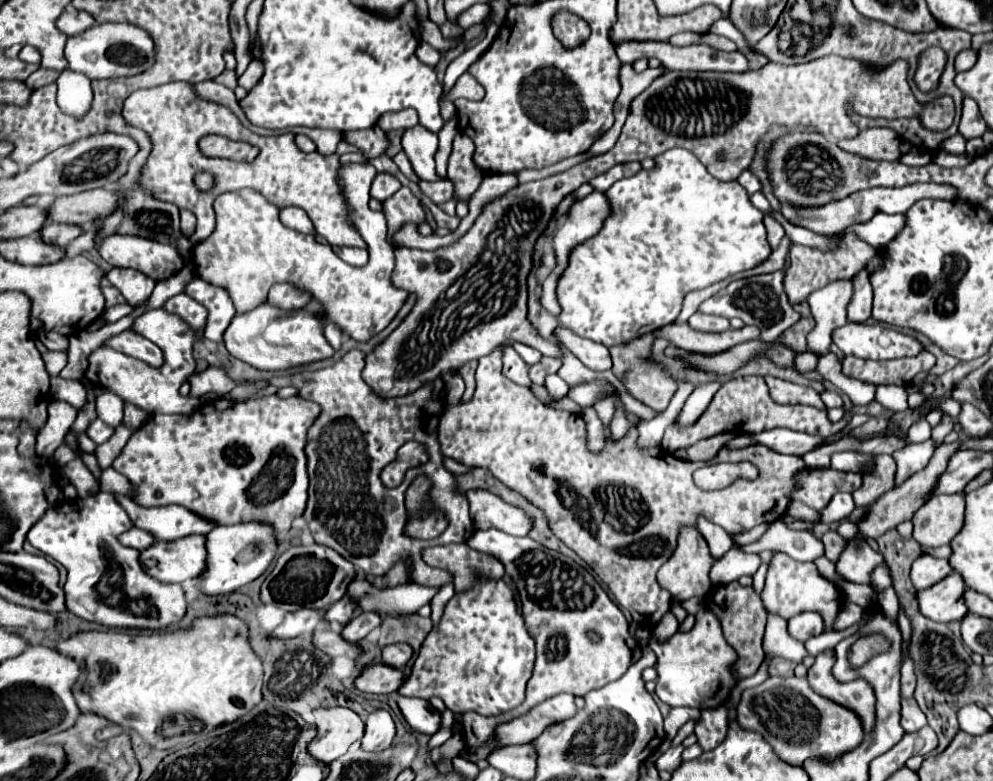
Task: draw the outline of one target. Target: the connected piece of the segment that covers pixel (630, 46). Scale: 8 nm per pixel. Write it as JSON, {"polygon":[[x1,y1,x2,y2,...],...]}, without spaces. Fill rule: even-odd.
{"polygon":[[646,40,646,42,618,42,616,44,616,54,622,64,634,64,638,58,658,58,662,66,668,70,714,70,714,72,746,72,750,70,750,62,736,50,736,52,722,52,714,50,706,44,694,44,694,46,672,46,670,42,656,42,656,40]]}

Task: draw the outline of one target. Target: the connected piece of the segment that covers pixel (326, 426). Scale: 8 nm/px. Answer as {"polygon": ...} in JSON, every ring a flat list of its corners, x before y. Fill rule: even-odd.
{"polygon":[[350,350,346,352,336,364,322,368,322,370,304,370,296,372,290,376,274,376,270,384,274,386,296,386,300,390,300,396,306,400,312,400,322,406,322,414,316,418,316,422,308,430,308,444,306,444,306,456,308,456,308,474,310,474,310,488,308,488,308,506,304,512,304,520,308,522,308,528,318,544,324,544,338,554,342,554,348,562,356,566,358,572,362,574,372,574,372,576,384,576,398,560,414,562,414,574,410,574,412,582,418,582,420,586,444,586,446,582,452,580,452,576,446,570,440,568,430,568,422,560,422,550,428,546,438,546,438,544,452,544,452,542,466,542,474,534,474,524,468,512,468,500,462,492,458,492,456,478,452,472,444,468,444,456,440,452,440,442,438,442,438,422,442,418,442,410,446,406,442,394,434,392,432,384,426,384,418,388,416,392,402,396,402,398,378,398,370,386,362,380,360,372,364,368,364,358,366,354,362,350],[416,440,428,446,430,460,426,466,416,466,408,470,408,478,404,478,400,488,386,488,380,480,380,472,386,464,390,464,396,458,398,448,408,442],[426,474,434,482,434,504,448,514,448,528,444,530,442,536,434,540,412,540,404,536,404,526,406,526,406,508,404,508,404,492,408,484,414,480,414,476]]}

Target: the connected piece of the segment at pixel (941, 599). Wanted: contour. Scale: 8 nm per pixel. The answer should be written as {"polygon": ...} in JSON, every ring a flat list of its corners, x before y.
{"polygon":[[952,572,942,582,918,592,920,612,934,622,960,620,968,612,962,602,962,590,966,590,964,578,958,572]]}

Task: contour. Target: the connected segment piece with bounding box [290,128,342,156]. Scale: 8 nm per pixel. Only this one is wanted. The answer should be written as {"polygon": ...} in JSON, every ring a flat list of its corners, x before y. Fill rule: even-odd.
{"polygon":[[290,128,292,134,306,134,312,142,316,142,320,148,318,152,330,156,336,152,336,144,342,140,342,132,336,130,322,130,322,128]]}

